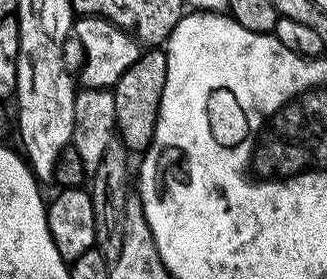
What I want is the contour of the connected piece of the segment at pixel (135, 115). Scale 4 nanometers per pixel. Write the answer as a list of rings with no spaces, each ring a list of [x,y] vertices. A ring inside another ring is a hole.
[[[146,48],[139,53],[136,64],[132,64],[132,68],[128,68],[128,72],[124,72],[124,76],[120,76],[118,83],[112,87],[116,100],[116,134],[128,151],[145,152],[152,145],[167,76],[165,49]]]

